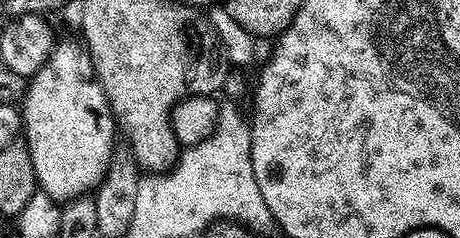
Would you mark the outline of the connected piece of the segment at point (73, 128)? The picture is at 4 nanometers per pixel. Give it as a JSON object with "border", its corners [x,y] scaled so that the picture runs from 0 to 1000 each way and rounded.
{"border":[[[117,185],[107,244],[61,328],[52,441],[50,588],[63,618],[85,794],[126,853],[200,815],[246,681],[246,588],[257,588],[259,546],[183,185]]]}

